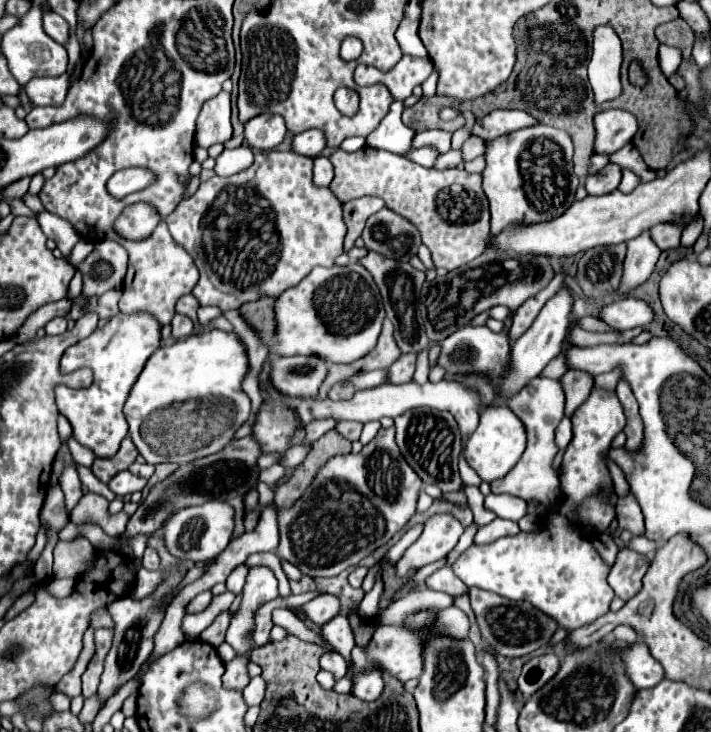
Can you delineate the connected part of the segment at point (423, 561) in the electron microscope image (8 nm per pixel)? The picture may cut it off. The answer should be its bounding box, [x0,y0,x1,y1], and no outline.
[396,515,464,577]

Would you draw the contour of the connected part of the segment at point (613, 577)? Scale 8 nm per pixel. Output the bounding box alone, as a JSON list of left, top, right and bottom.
[608,549,650,601]

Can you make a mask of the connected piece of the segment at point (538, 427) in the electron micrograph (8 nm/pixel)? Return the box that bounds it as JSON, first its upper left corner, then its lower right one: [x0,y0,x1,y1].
[492,377,564,505]

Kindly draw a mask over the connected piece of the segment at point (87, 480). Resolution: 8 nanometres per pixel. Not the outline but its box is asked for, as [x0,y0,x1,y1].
[74,463,116,501]

